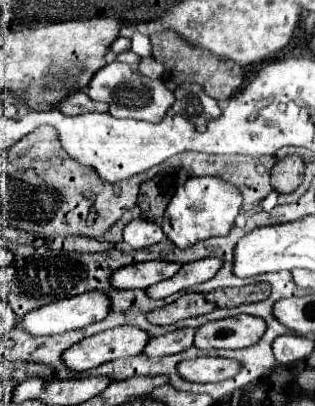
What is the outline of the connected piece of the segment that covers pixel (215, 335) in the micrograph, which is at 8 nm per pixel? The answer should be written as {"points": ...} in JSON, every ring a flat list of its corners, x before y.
{"points":[[240,314,196,328,194,346,200,350,238,350,256,344,264,332,266,324,262,318]]}

